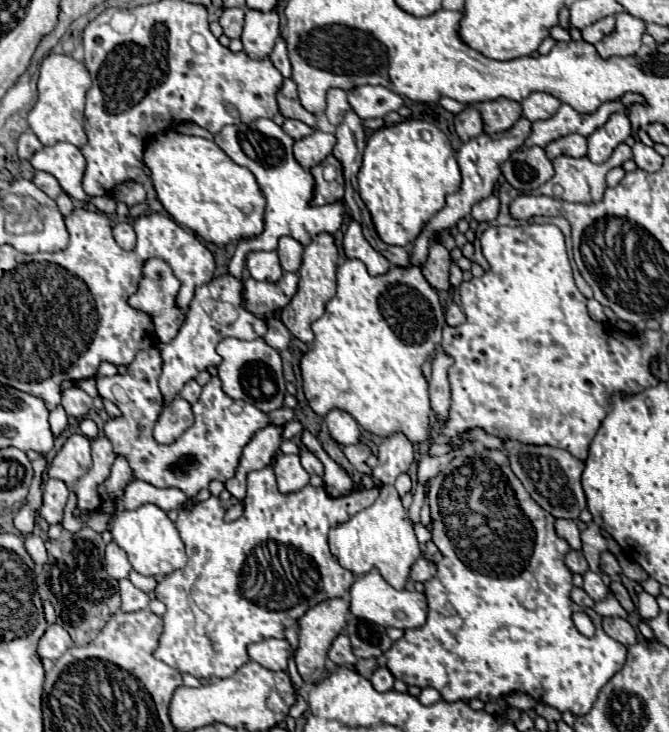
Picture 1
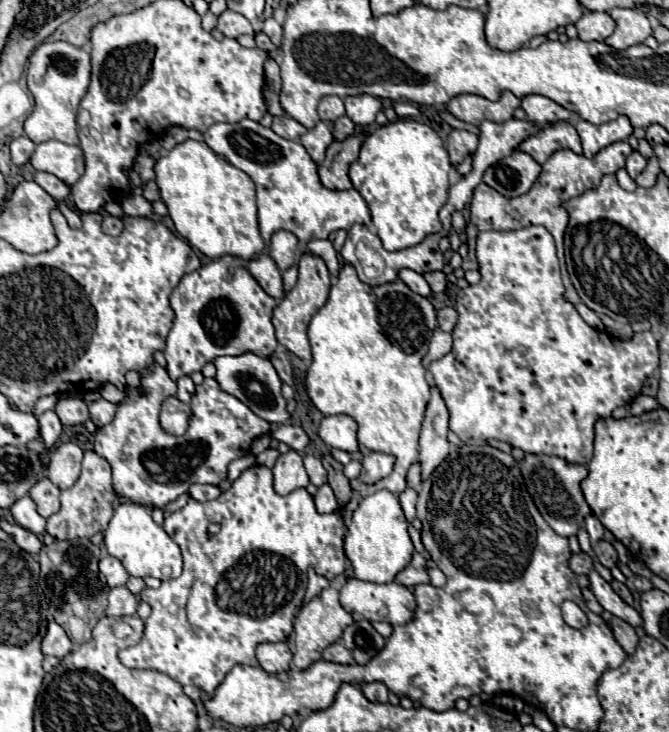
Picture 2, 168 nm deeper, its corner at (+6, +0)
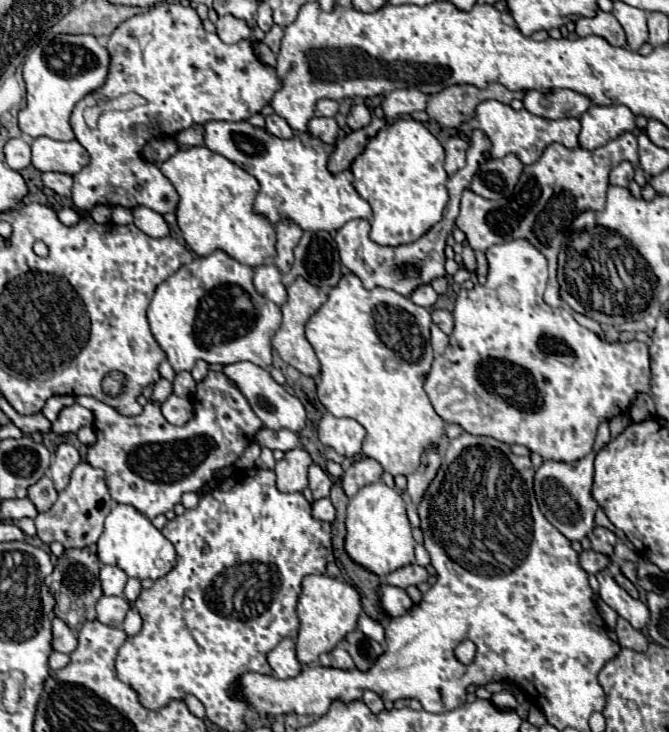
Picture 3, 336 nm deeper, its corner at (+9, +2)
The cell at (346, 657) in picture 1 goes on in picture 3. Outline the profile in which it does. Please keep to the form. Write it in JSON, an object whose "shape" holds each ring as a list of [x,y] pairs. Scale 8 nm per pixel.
{"shape":[[[335,647],[333,651],[323,653],[319,657],[319,663],[325,667],[337,667],[337,669],[353,669],[355,667],[351,655],[343,647]]]}

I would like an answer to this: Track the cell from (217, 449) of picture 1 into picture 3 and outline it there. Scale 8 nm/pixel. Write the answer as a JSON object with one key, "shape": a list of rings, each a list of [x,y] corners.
{"shape":[[[209,371],[209,375],[197,383],[197,391],[192,396],[193,419],[183,427],[165,425],[165,431],[163,415],[155,401],[149,401],[137,417],[123,417],[117,409],[91,396],[79,395],[75,401],[95,415],[93,427],[97,443],[89,447],[87,461],[105,471],[109,493],[117,503],[133,505],[147,519],[167,513],[181,501],[185,491],[199,491],[217,471],[235,465],[255,433],[263,427],[241,391],[231,385],[223,373],[215,371]]]}

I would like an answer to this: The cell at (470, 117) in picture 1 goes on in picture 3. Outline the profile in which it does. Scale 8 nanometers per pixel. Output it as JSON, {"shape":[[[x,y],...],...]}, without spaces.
{"shape":[[[461,135],[449,137],[445,141],[445,171],[447,175],[453,175],[457,169],[465,167],[465,153],[469,149],[469,141]]]}

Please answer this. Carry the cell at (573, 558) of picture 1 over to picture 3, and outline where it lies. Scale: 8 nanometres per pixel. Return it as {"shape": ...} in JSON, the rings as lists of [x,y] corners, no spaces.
{"shape":[[[589,549],[589,551],[583,551],[583,553],[579,555],[579,565],[581,565],[587,573],[599,573],[599,571],[603,571],[603,569],[609,565],[609,559],[607,559],[605,555],[595,553],[593,549]]]}

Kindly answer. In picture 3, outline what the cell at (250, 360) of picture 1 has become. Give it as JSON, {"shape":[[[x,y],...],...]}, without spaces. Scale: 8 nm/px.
{"shape":[[[231,363],[231,365],[223,365],[223,373],[225,377],[245,395],[245,399],[249,401],[253,413],[263,421],[265,427],[279,431],[279,429],[289,429],[293,433],[299,433],[305,427],[305,409],[301,405],[301,401],[293,395],[289,395],[271,375],[267,369],[255,365],[255,363]]]}

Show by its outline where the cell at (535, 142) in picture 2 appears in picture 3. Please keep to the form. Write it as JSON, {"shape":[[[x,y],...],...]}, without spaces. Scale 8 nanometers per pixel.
{"shape":[[[485,101],[477,107],[477,117],[467,121],[461,127],[461,133],[469,135],[471,129],[481,129],[481,131],[485,131],[485,135],[489,135],[489,139],[493,143],[491,151],[489,151],[491,157],[499,159],[499,157],[505,157],[507,153],[517,153],[525,165],[531,165],[541,157],[545,147],[551,143],[561,143],[569,149],[579,147],[577,137],[579,137],[581,125],[579,125],[579,119],[573,119],[573,117],[551,121],[551,119],[543,119],[543,117],[529,113],[527,109],[513,111],[509,105],[503,105],[497,101]]]}

